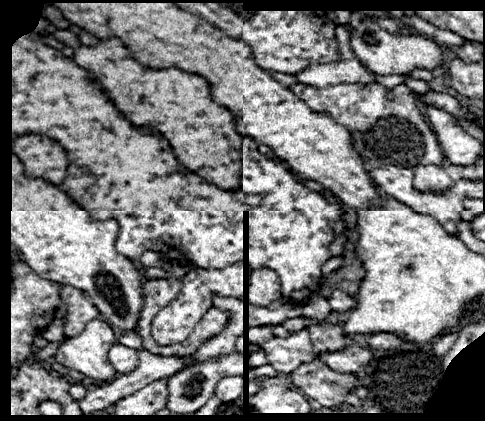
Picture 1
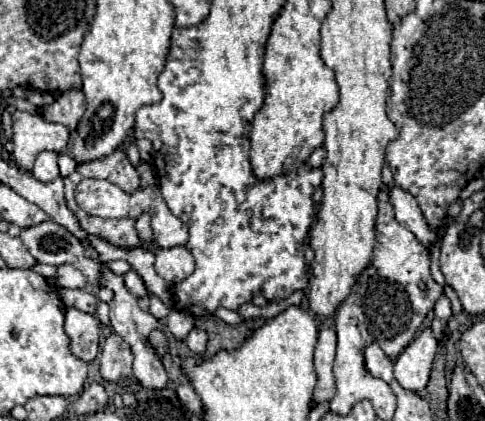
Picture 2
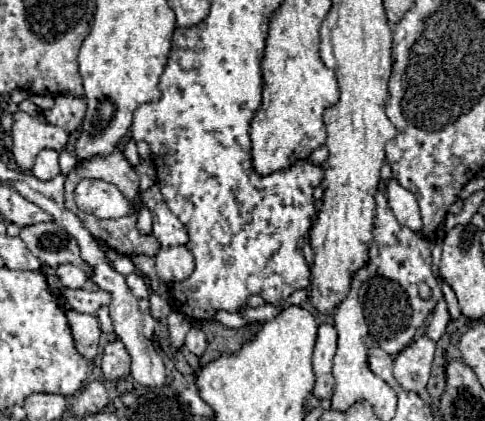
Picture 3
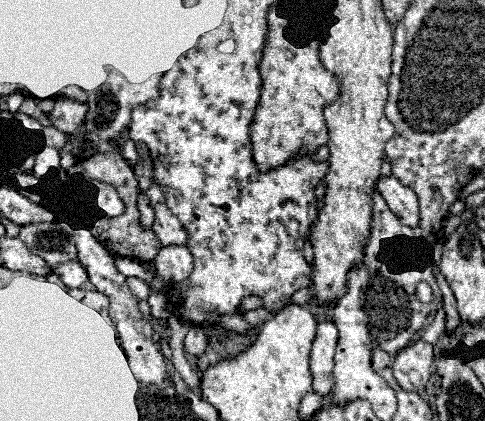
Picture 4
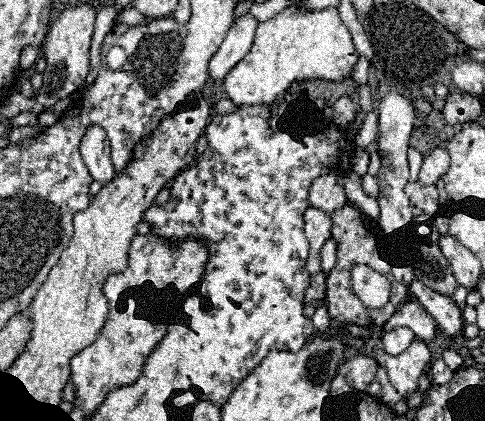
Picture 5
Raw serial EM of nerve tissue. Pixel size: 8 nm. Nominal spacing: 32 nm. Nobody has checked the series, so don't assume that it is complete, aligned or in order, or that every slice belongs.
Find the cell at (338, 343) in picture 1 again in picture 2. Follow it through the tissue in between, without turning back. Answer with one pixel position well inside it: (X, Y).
(157, 339)

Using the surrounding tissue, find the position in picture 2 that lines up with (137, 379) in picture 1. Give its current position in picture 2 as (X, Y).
(34, 192)

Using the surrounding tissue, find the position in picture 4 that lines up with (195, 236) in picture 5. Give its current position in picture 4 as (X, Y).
(274, 167)

